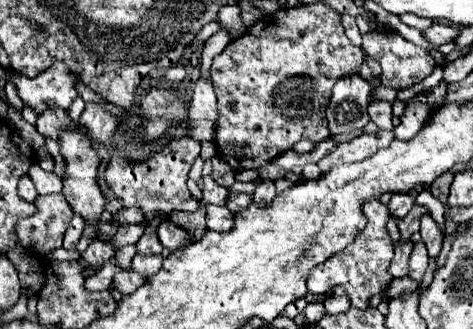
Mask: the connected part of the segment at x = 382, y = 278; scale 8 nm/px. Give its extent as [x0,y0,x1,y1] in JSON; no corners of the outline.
[308,201,394,309]

